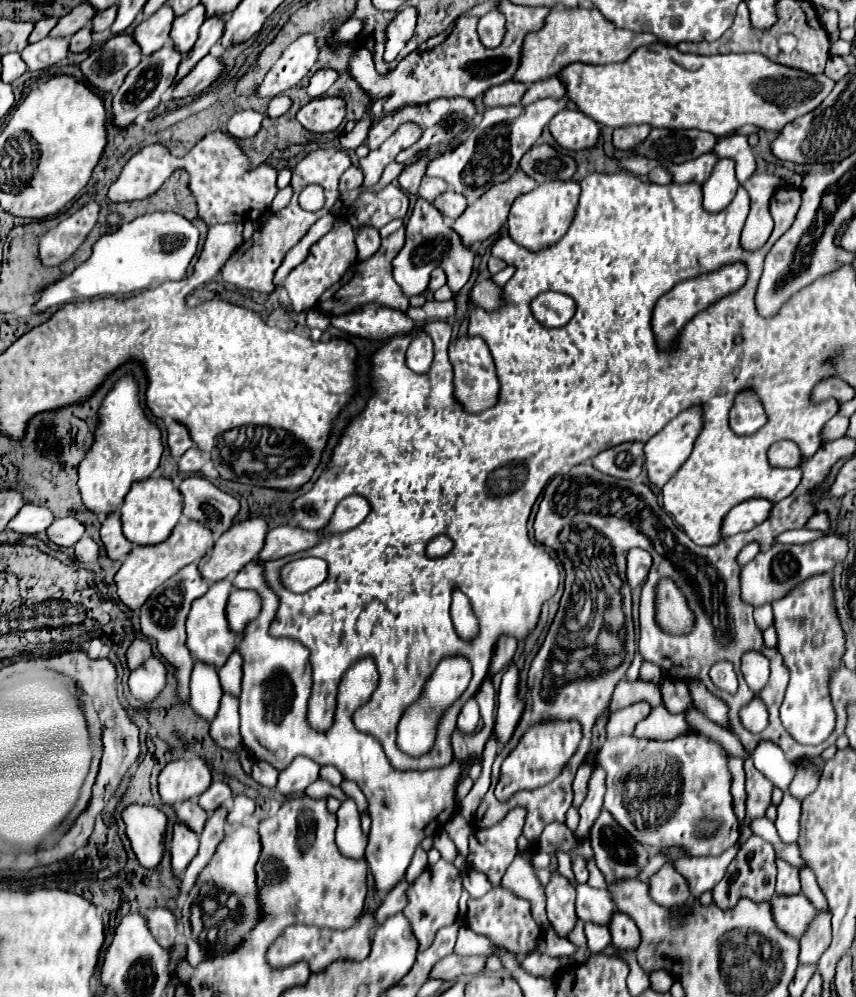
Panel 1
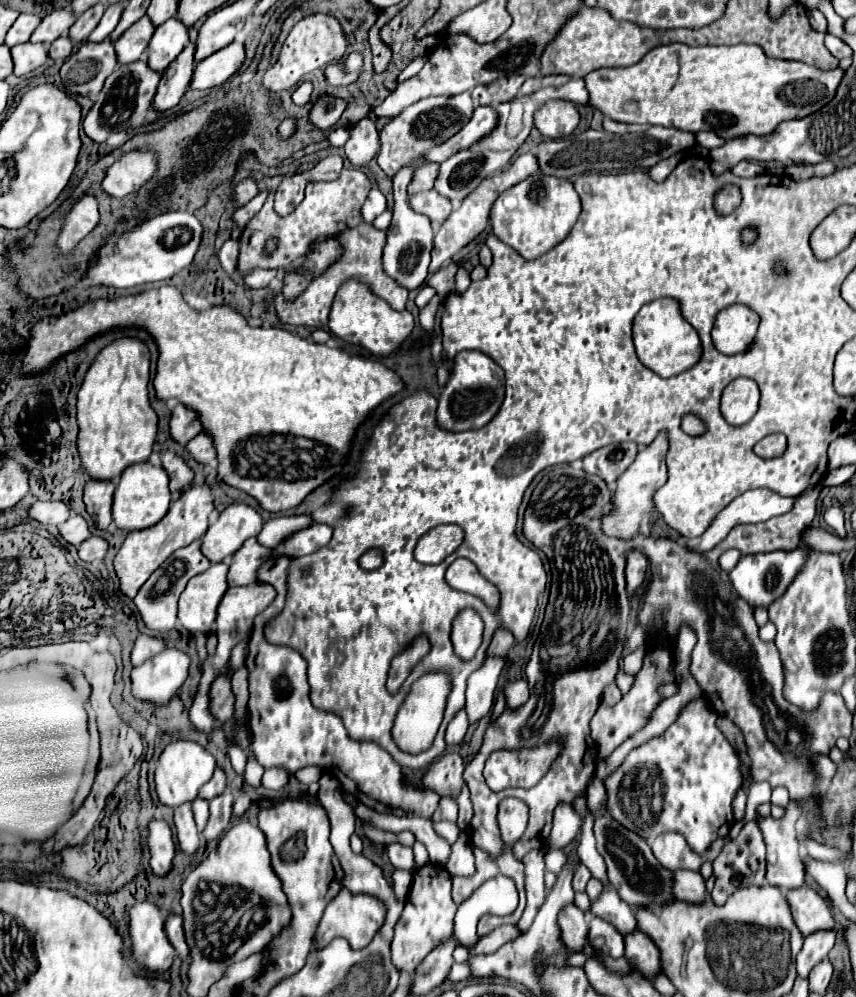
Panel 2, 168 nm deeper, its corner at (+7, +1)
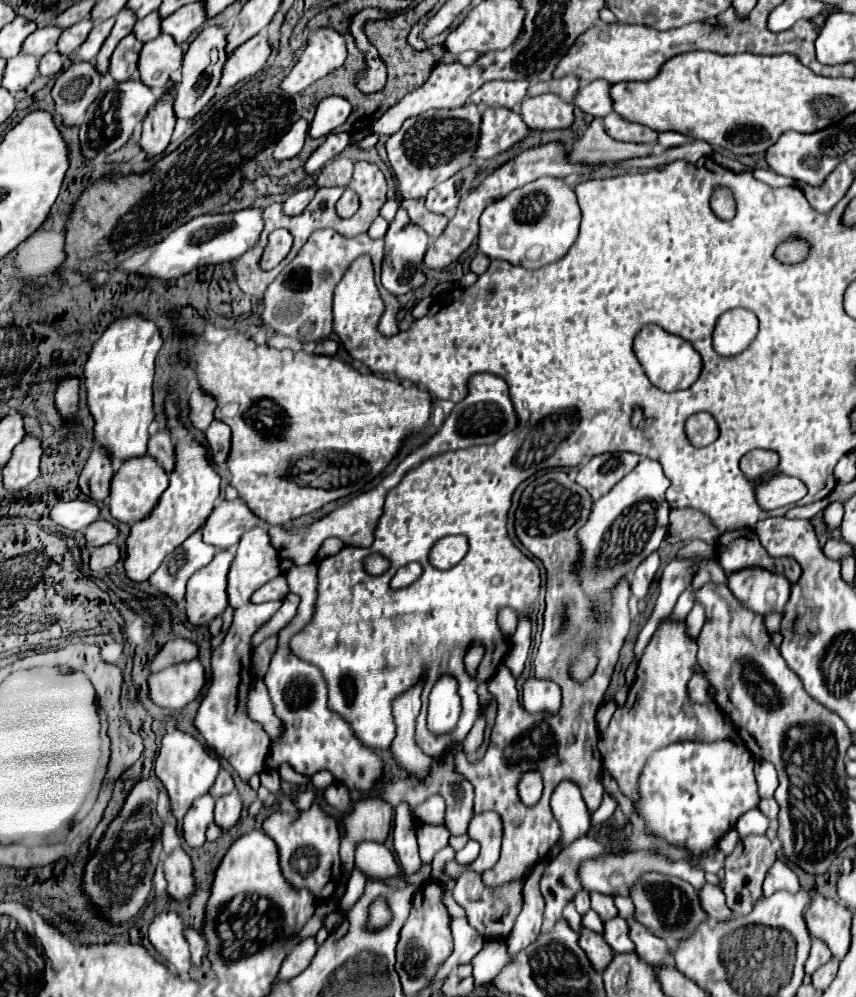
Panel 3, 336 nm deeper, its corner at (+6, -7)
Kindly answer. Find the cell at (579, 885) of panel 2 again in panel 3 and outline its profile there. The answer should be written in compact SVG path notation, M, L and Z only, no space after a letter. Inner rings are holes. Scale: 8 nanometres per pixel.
M588 890L578 892L578 896L574 896L574 904L576 904L578 914L584 916L584 914L590 910L590 896L588 896Z

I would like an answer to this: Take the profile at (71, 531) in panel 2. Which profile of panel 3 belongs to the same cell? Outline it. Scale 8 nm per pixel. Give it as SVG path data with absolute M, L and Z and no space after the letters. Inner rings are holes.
M96 520L86 530L86 546L90 546L90 548L104 546L108 542L114 542L116 538L118 538L118 528L108 520Z

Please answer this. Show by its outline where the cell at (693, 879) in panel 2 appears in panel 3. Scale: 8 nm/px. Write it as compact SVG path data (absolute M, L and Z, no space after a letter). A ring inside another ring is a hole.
M706 884L702 890L700 890L700 896L702 896L702 908L706 908L708 916L716 922L726 922L726 920L732 920L736 914L726 906L726 896L722 892L720 886L712 886L712 884Z

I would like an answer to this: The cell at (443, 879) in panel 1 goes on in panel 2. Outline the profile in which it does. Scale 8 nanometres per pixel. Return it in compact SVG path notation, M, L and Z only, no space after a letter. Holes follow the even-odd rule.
M425 864L423 868L415 870L413 884L409 890L409 898L405 902L405 910L395 926L395 938L391 944L393 964L407 974L421 964L421 960L449 934L453 934L453 916L455 916L455 902L451 900L451 876L445 868L435 864Z

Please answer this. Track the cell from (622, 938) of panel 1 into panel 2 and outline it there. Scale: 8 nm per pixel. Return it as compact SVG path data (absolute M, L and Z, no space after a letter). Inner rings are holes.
M633 930L623 936L625 942L625 956L631 962L633 968L637 968L645 978L653 978L661 972L659 966L659 952L653 940L649 936L641 934L639 930Z

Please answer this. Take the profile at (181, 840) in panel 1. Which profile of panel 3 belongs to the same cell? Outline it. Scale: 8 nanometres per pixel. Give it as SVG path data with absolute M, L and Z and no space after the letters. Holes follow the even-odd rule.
M210 794L194 800L190 812L184 816L184 838L192 848L200 848L206 842L206 828L214 822L214 798Z

